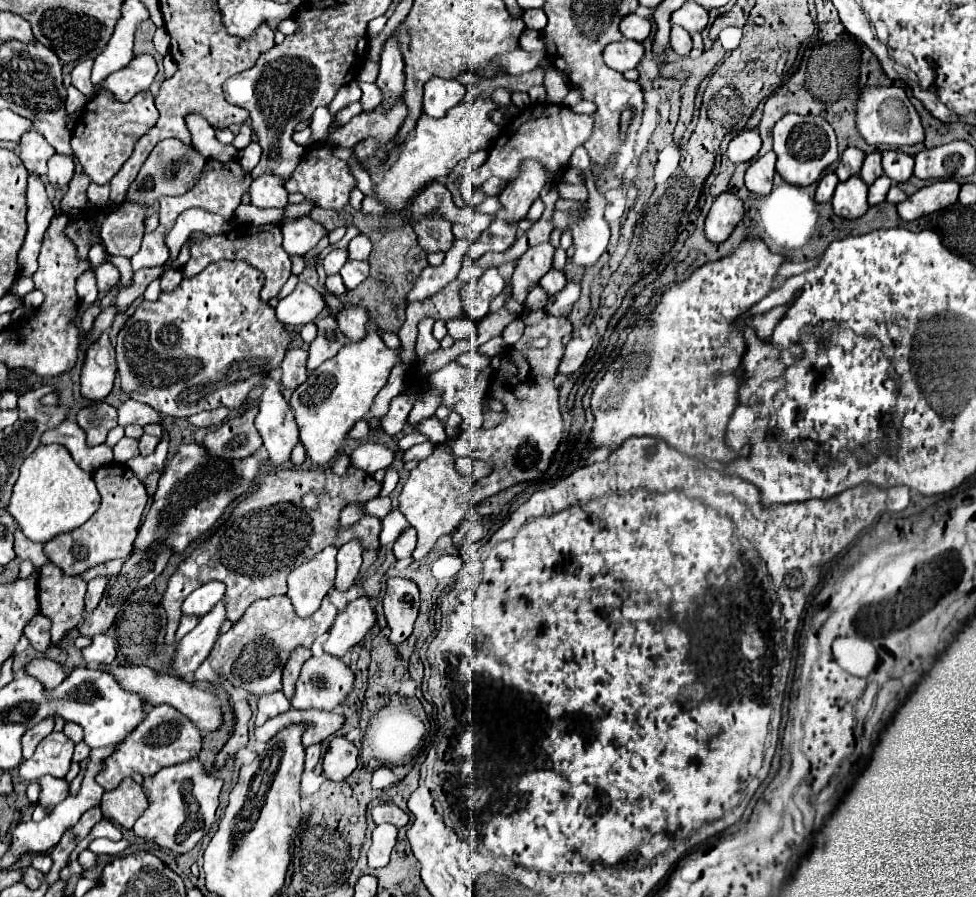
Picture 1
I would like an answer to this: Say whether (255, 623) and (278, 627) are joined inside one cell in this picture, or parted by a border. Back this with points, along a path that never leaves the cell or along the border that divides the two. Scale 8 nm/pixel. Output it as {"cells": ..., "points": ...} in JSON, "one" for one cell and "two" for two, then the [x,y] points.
{"cells":"one","points":[[266,623]]}

